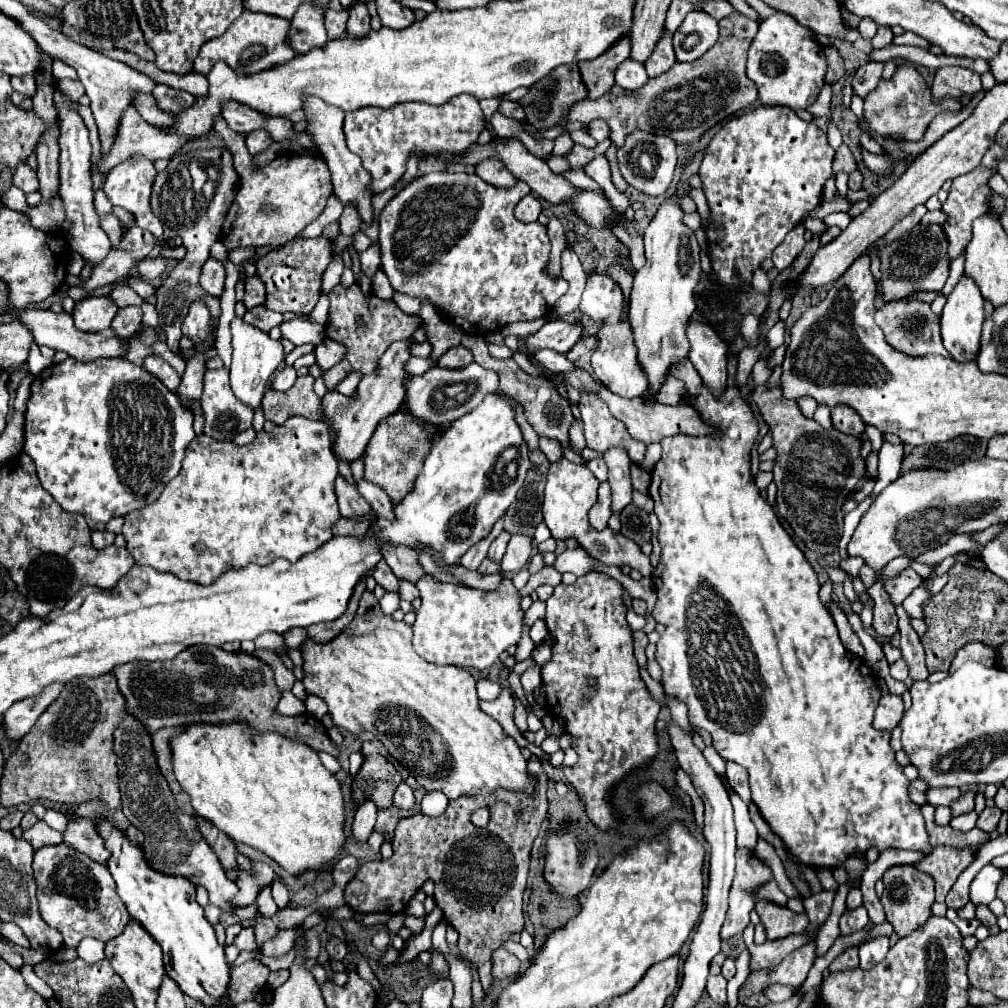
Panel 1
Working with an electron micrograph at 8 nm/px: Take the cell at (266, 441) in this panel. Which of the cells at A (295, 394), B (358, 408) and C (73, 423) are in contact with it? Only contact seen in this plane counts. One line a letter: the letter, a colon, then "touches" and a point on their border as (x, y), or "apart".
A: touches (301, 415)
B: touches (333, 453)
C: touches (183, 457)

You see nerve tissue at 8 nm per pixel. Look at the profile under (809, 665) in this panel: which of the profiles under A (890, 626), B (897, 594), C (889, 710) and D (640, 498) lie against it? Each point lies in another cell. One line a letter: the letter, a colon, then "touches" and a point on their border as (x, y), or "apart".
A: apart
B: apart
C: touches (873, 718)
D: touches (652, 499)

